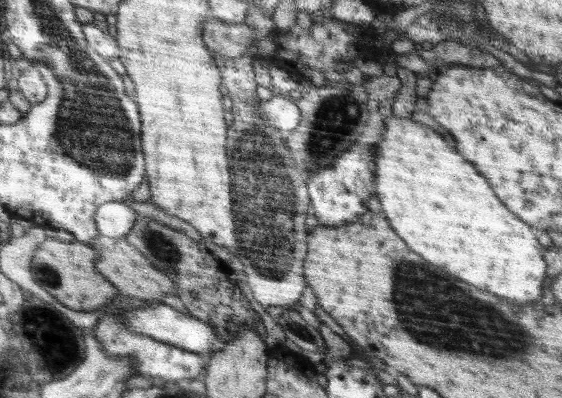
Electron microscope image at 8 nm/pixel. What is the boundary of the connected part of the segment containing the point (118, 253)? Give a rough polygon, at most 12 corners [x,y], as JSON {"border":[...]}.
{"border":[[124,237],[88,241],[121,294],[157,304],[177,291]]}

